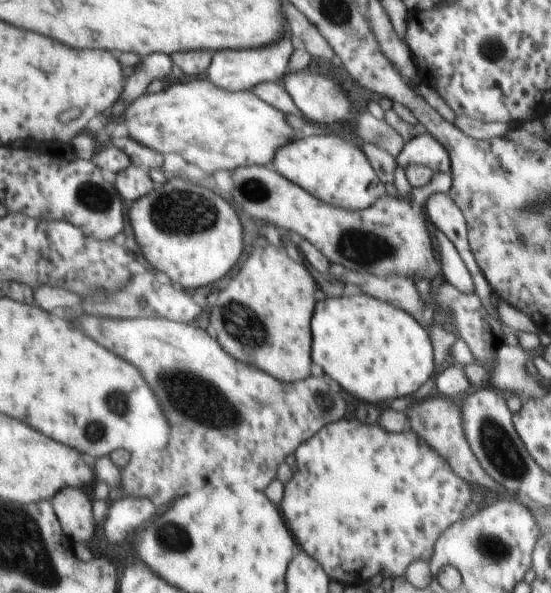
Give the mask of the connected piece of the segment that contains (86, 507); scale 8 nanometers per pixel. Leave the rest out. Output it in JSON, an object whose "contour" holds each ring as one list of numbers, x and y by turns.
{"contour":[[65,487,51,498,63,532,73,543,89,542,95,534,92,502,83,489]]}

